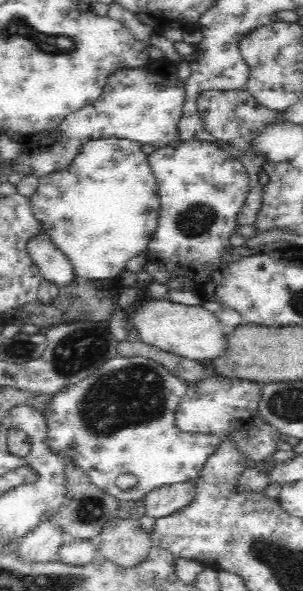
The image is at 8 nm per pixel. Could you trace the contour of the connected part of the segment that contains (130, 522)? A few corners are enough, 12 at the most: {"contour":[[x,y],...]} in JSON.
{"contour":[[132,518],[110,519],[96,554],[121,568],[142,564],[149,533]]}

